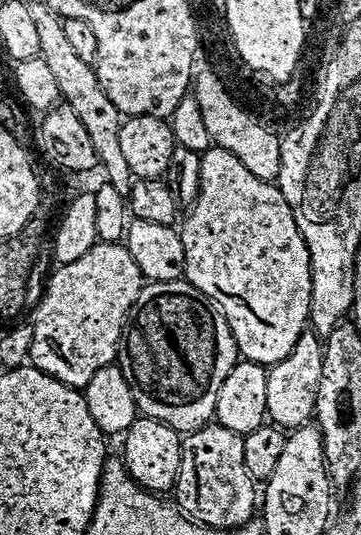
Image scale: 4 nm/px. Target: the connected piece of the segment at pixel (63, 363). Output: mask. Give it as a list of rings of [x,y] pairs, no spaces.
[[[103,241],[93,245],[87,251],[87,255],[79,255],[79,259],[75,259],[66,265],[57,265],[54,270],[54,273],[49,277],[49,282],[45,285],[45,294],[42,295],[41,302],[38,303],[37,310],[34,311],[33,318],[31,318],[33,334],[31,335],[29,361],[33,368],[43,371],[55,379],[59,379],[65,385],[72,387],[72,389],[84,390],[85,385],[91,383],[91,375],[95,375],[95,371],[99,371],[99,367],[107,367],[116,362],[117,350],[121,347],[121,332],[125,330],[125,319],[129,316],[129,309],[133,306],[135,299],[139,295],[143,278],[139,267],[135,263],[135,259],[131,255],[131,251],[125,248],[124,244],[116,241]]]

